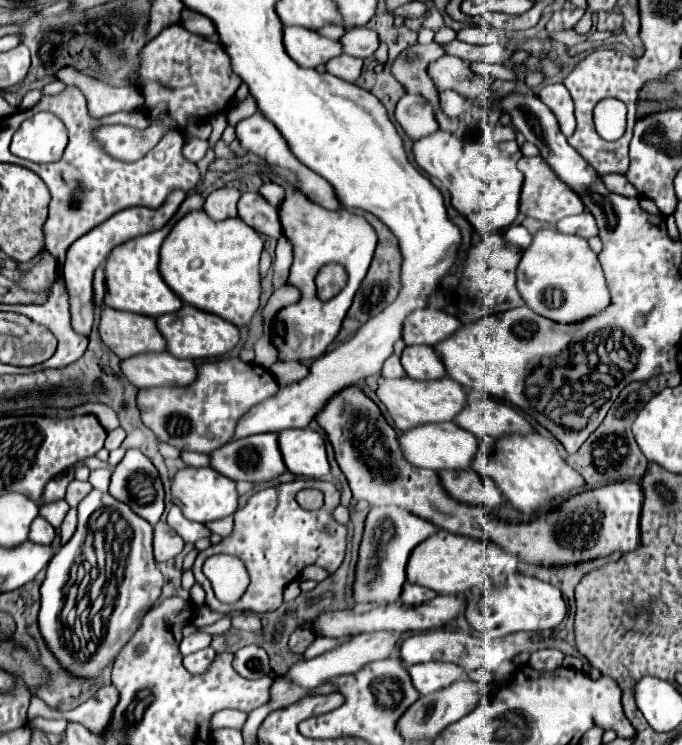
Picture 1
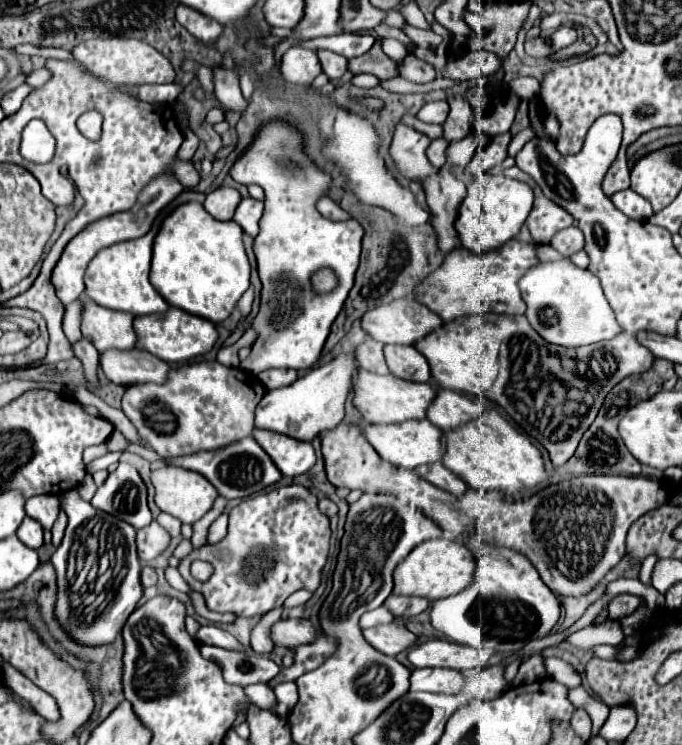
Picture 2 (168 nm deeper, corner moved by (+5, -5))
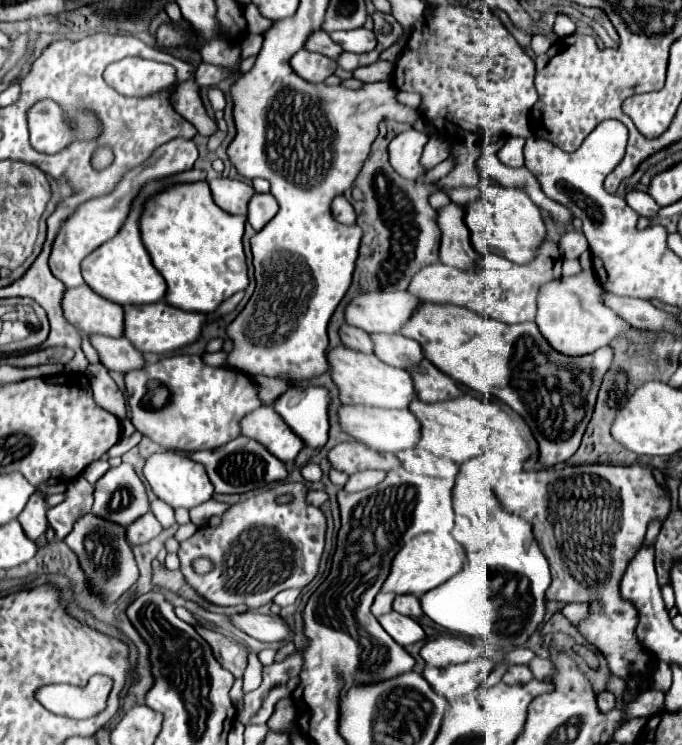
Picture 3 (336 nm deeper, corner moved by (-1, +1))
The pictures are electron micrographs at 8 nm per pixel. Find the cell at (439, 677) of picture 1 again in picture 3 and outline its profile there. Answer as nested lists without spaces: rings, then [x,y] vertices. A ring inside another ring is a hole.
[[[478,657],[474,661],[462,663],[462,665],[452,665],[446,669],[436,669],[436,667],[426,667],[424,669],[424,679],[432,685],[432,689],[442,695],[448,701],[454,701],[466,693],[472,693],[478,689],[484,679],[494,671],[498,663],[494,659],[484,659]]]

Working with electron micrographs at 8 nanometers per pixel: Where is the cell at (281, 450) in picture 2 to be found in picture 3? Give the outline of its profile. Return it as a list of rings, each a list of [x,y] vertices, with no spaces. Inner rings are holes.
[[[258,407],[240,421],[240,433],[262,443],[280,461],[292,461],[304,443],[290,431],[284,419],[272,407]]]

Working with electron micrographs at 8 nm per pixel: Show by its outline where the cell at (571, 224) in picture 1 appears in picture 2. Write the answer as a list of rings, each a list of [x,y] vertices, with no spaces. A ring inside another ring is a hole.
[[[572,225],[572,227],[566,227],[566,229],[558,231],[552,237],[550,245],[558,253],[562,253],[564,257],[570,257],[572,253],[576,253],[576,251],[580,251],[584,247],[584,235],[582,235],[582,231],[576,225]]]

